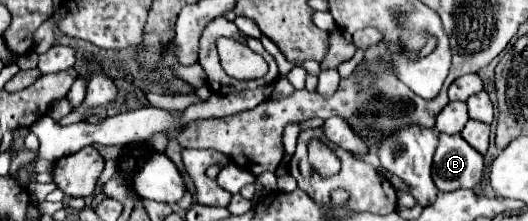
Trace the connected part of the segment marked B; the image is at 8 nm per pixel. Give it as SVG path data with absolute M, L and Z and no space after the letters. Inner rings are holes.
M439 134L433 158L433 182L441 192L473 188L483 178L483 156L459 134Z

